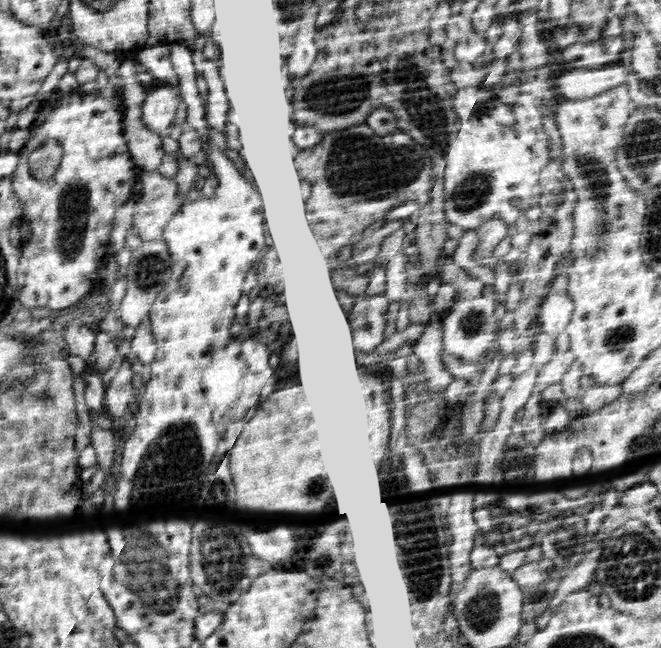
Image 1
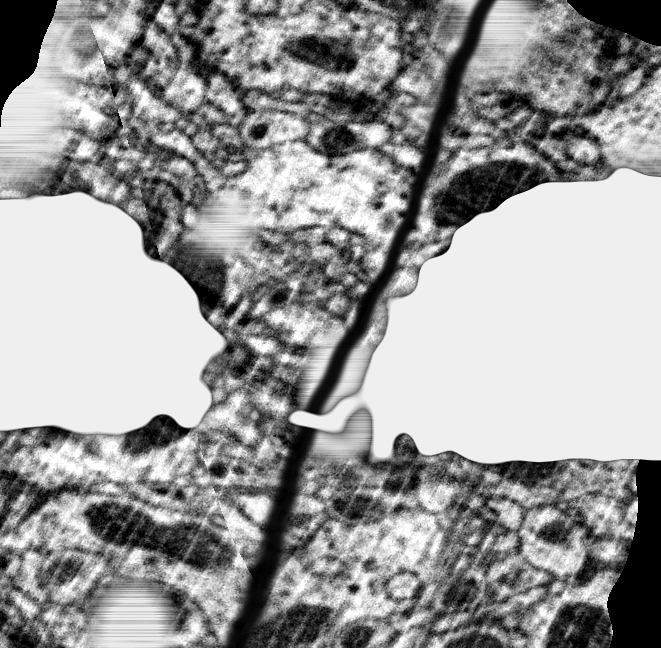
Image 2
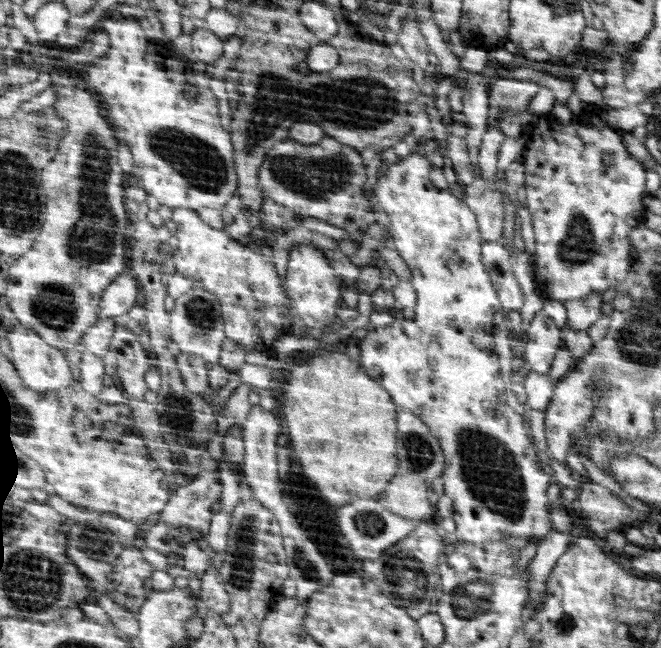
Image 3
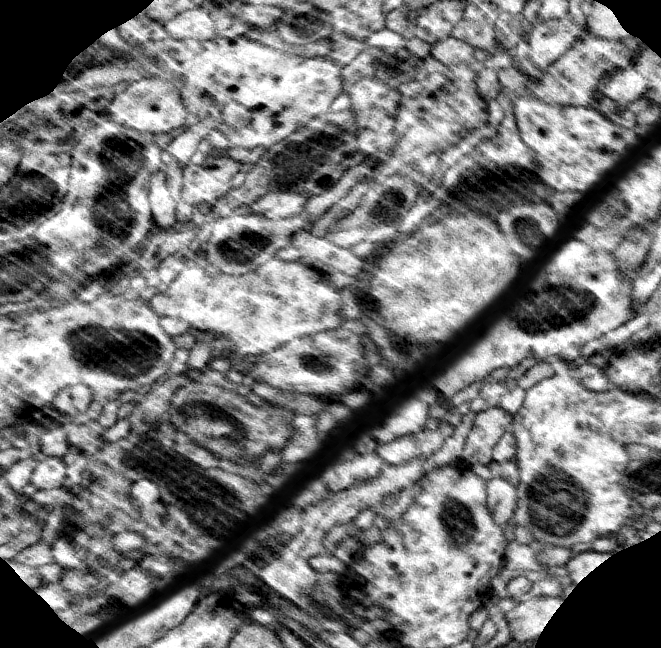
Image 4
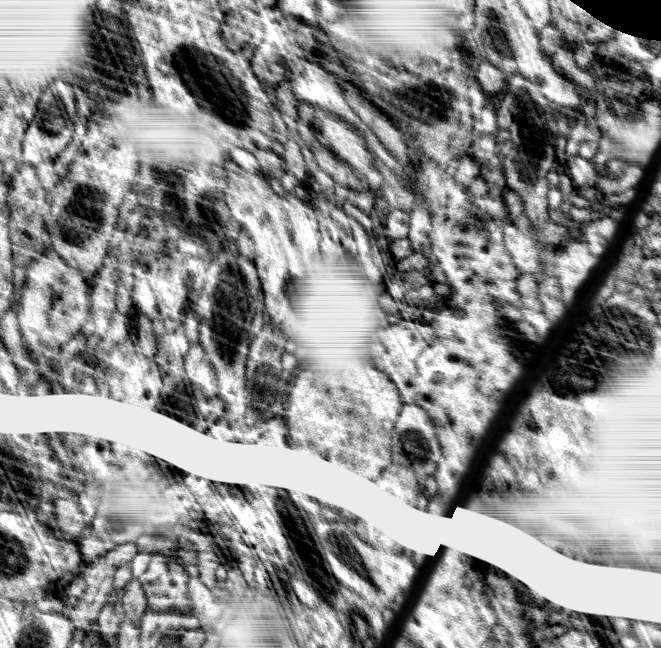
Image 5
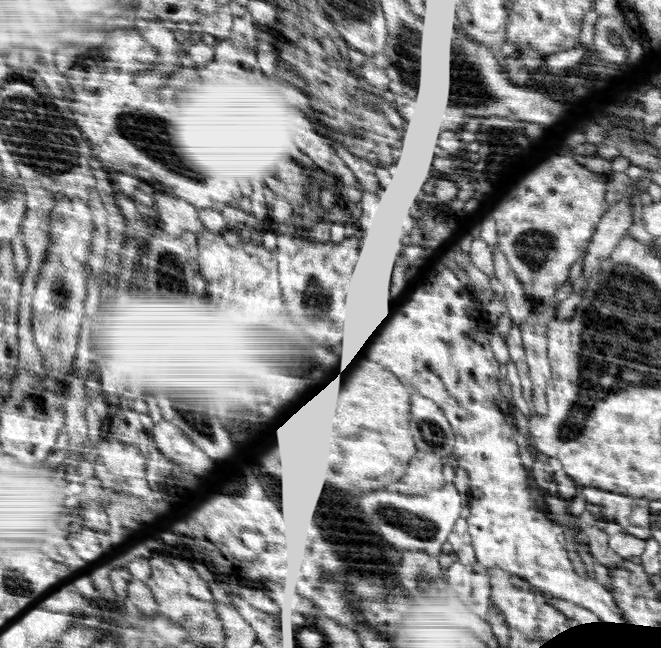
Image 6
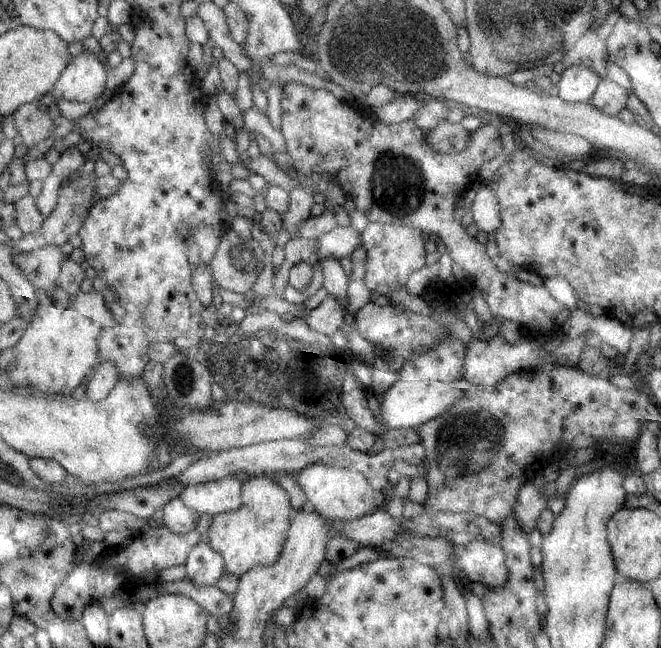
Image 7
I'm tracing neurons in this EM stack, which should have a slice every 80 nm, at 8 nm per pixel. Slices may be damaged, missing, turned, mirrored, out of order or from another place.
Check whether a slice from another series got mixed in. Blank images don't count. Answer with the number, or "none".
7

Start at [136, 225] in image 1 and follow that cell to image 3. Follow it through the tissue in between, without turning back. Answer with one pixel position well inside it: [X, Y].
[487, 202]

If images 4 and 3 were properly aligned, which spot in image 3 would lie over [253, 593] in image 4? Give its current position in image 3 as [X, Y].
[497, 60]

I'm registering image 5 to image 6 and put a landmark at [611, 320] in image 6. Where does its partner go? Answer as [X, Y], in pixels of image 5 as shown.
[594, 337]

